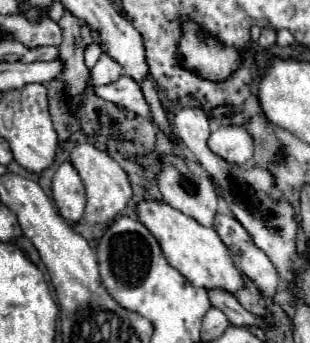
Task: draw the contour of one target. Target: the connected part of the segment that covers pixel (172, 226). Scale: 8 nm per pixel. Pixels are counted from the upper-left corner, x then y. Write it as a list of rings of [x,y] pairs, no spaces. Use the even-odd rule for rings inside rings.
[[[142,201],[138,205],[138,219],[156,237],[166,261],[178,269],[180,275],[184,275],[194,287],[204,287],[208,291],[222,289],[228,293],[236,293],[244,287],[242,271],[234,265],[232,253],[212,227],[202,227],[196,219],[186,217],[164,201]]]

